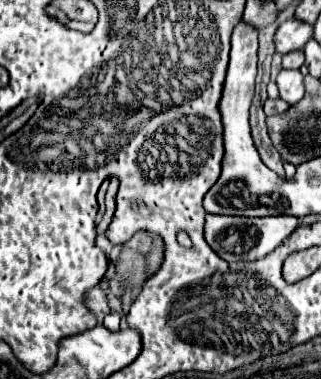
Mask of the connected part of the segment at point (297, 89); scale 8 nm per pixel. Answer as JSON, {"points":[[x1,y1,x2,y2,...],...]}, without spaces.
{"points":[[281,70,277,76,277,86,279,86,279,94,285,102,295,104,303,98,305,90,303,90,303,76,299,70]]}

